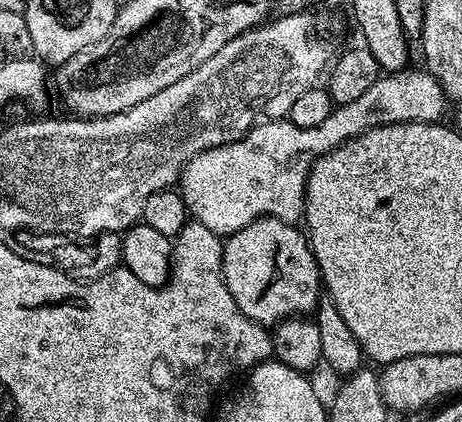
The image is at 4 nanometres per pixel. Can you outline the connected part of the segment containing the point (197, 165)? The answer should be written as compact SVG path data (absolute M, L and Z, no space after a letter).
M411 71L380 75L361 98L332 107L321 126L302 128L289 118L267 118L256 123L240 140L197 154L184 166L177 185L194 223L209 226L220 238L233 235L263 216L298 225L304 219L303 197L307 195L311 165L320 156L369 128L408 124L411 120L433 124L444 119L443 87L430 72Z

